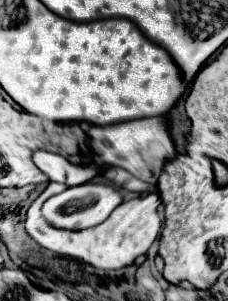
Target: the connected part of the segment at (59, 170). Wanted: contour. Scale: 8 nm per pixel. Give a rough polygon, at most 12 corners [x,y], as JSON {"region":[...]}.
{"region":[[34,152],[34,163],[50,181],[70,187],[101,171],[95,164],[76,165],[58,154]]}

